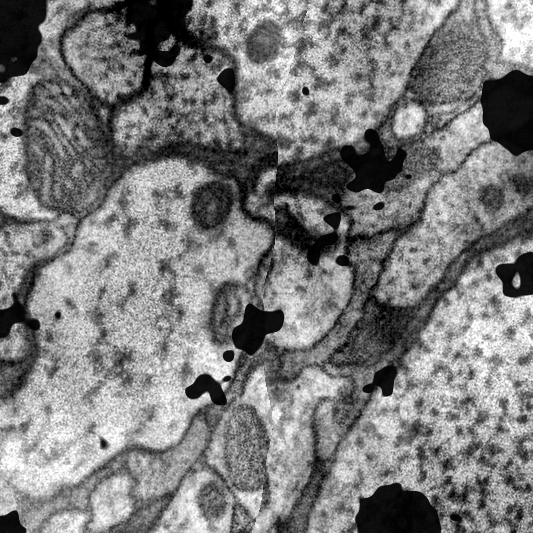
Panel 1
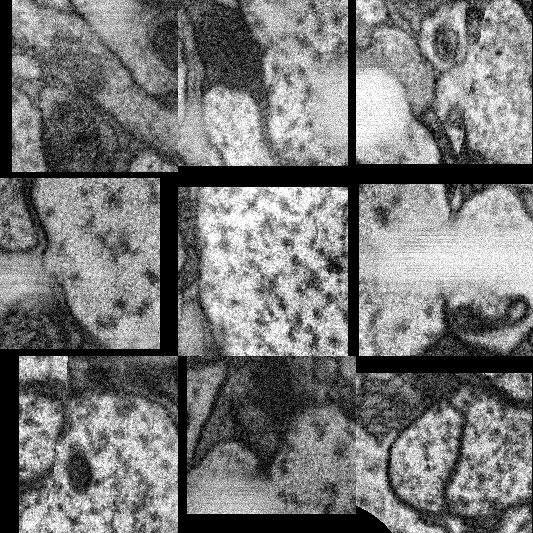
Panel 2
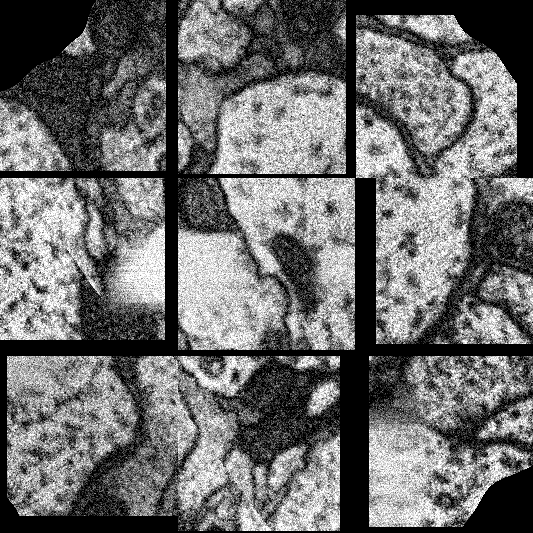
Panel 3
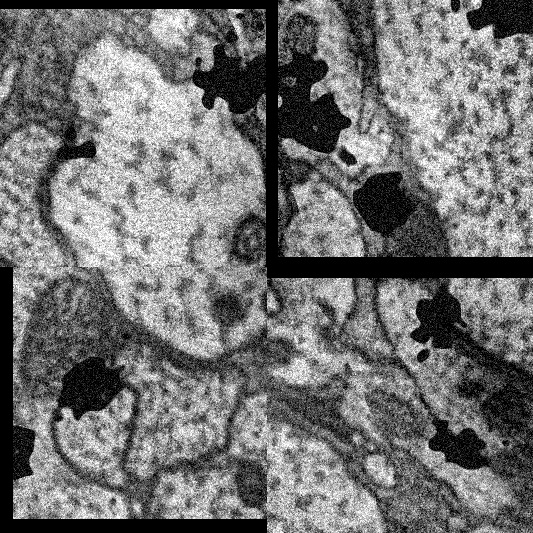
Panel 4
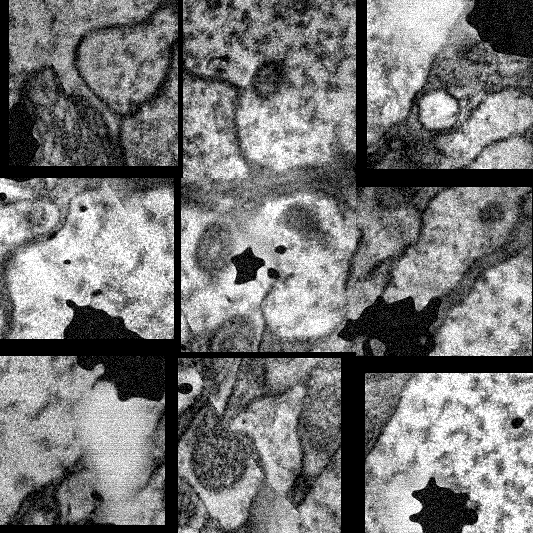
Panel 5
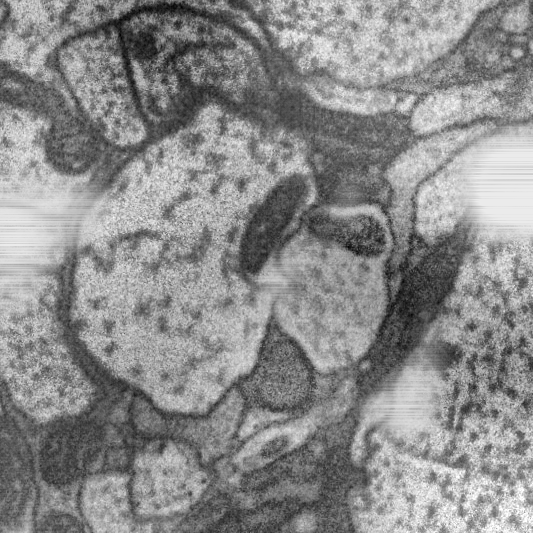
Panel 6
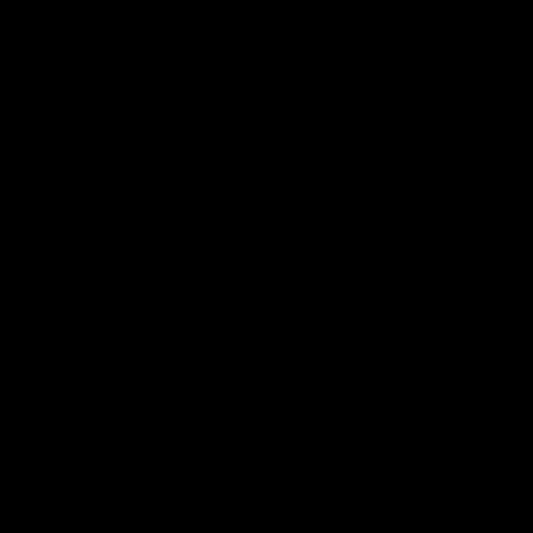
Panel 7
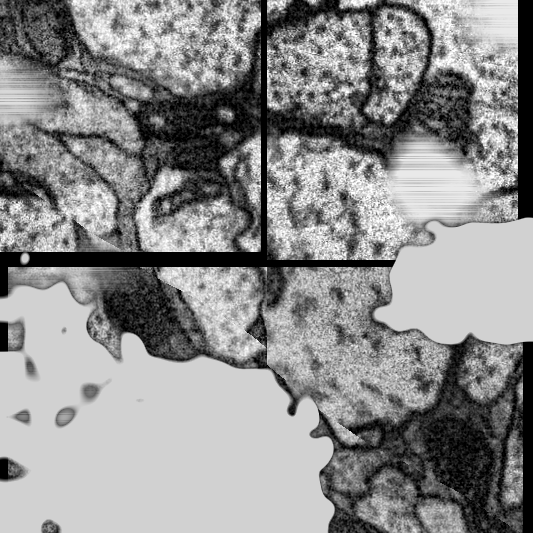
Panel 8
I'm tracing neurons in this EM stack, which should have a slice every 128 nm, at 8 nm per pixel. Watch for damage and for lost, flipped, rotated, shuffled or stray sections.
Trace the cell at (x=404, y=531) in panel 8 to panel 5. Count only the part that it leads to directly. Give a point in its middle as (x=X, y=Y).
(x=75, y=495)

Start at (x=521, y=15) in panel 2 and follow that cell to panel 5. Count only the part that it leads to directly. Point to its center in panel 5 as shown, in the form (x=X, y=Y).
(x=224, y=455)

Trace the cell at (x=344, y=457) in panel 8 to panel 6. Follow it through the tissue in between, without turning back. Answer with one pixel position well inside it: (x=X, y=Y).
(x=212, y=435)

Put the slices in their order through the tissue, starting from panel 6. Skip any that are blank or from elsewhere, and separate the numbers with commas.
6, 3, 8, 2, 4, 1, 5

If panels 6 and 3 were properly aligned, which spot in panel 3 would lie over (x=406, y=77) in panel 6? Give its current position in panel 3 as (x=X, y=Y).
(x=276, y=512)

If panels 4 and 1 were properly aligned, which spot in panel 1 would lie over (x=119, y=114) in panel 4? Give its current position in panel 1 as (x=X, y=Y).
(x=87, y=396)

